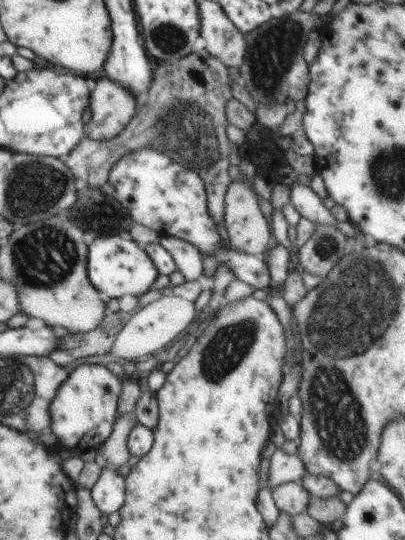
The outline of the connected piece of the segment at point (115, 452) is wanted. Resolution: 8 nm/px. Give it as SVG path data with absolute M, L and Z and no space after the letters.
M134 413L127 416L117 416L115 425L109 438L103 443L100 450L97 451L97 459L101 463L110 464L113 468L122 467L128 463L132 456L127 444L130 430L138 424Z

